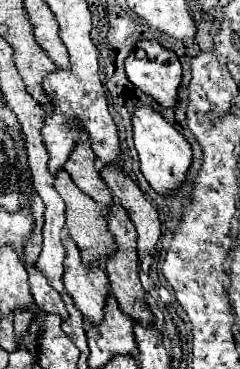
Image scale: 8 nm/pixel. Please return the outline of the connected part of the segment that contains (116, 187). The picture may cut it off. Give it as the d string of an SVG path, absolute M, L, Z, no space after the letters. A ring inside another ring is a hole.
M102 167L100 169L104 183L110 187L112 195L120 201L120 205L128 211L128 217L136 225L138 231L138 257L140 257L140 269L144 273L150 273L152 265L152 251L156 249L156 243L160 239L160 219L158 211L144 199L142 191L136 187L136 183L122 173L120 167Z

